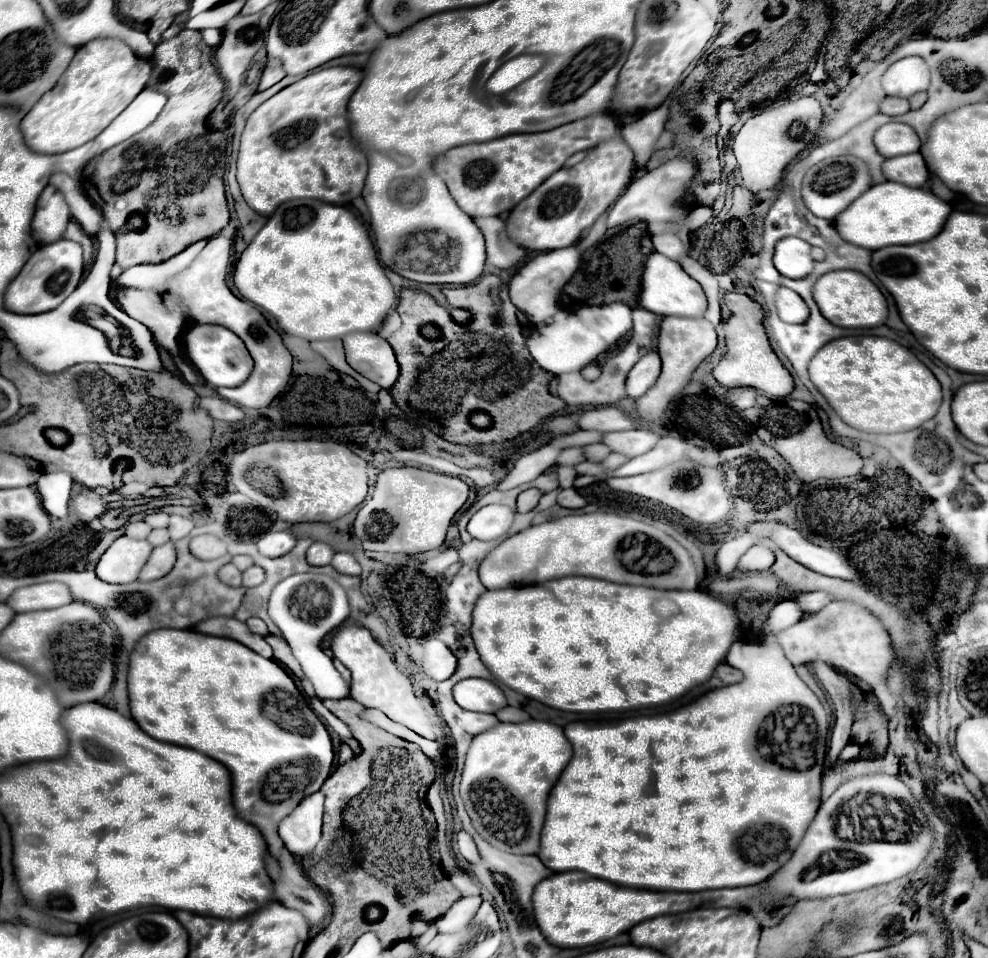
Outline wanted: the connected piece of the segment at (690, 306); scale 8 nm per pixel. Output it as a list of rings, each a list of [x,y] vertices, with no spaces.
[[[653,252],[645,262],[645,272],[641,278],[641,294],[639,304],[659,316],[683,316],[683,318],[701,318],[707,310],[707,296],[701,288],[701,284],[695,284],[687,272],[683,272],[679,262],[673,262],[671,258]]]

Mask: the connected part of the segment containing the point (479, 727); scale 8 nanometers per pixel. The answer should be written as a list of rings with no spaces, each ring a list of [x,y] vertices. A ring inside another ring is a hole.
[[[463,712],[461,722],[463,722],[465,732],[469,732],[473,736],[477,736],[477,734],[493,728],[495,724],[499,724],[495,714],[481,714],[481,712]]]

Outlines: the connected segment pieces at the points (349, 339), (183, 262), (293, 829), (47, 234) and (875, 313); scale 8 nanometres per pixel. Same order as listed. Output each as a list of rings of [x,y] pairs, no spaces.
[[[351,332],[343,336],[347,364],[361,376],[379,384],[381,388],[391,388],[399,376],[399,366],[393,348],[387,340],[375,332]]]
[[[199,240],[199,242],[191,244],[189,248],[185,248],[183,252],[179,252],[173,258],[159,262],[159,264],[133,266],[133,268],[125,270],[115,282],[125,288],[153,290],[153,288],[165,284],[167,280],[175,278],[177,274],[181,274],[187,268],[187,264],[191,264],[199,256],[199,252],[205,248],[205,244],[207,244],[207,240]]]
[[[315,792],[301,800],[301,804],[279,824],[279,836],[293,856],[307,856],[321,840],[323,794]]]
[[[47,186],[39,196],[39,204],[31,222],[33,238],[39,244],[53,244],[63,238],[67,224],[71,220],[71,208],[63,194],[55,186]]]
[[[835,270],[823,274],[815,282],[813,296],[823,316],[843,328],[875,328],[883,326],[887,320],[885,296],[865,274],[855,270]]]

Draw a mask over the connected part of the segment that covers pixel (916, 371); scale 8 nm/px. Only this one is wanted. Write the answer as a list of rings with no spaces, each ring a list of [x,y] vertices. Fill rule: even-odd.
[[[845,336],[827,342],[813,356],[809,376],[839,418],[861,432],[915,430],[931,420],[941,404],[941,384],[933,372],[909,348],[881,336]]]

